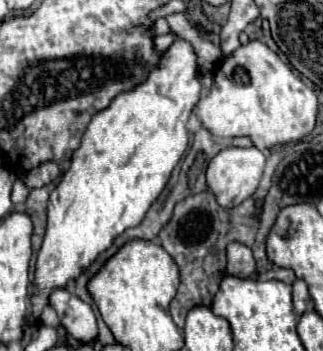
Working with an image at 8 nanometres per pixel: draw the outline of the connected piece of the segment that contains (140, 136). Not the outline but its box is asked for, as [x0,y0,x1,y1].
[31,37,201,319]

